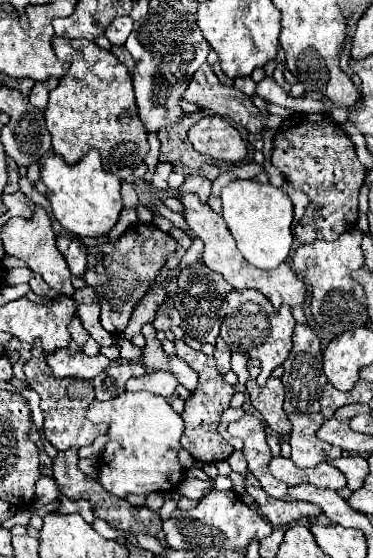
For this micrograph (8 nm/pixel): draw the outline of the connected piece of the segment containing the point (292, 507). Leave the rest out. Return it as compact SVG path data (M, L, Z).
M245 473L245 485L247 485L247 493L255 499L255 503L259 505L261 515L273 525L273 527L281 527L281 525L289 525L299 521L301 517L307 519L315 519L321 513L319 505L307 503L307 501L277 501L273 497L269 497L259 481L251 475Z

